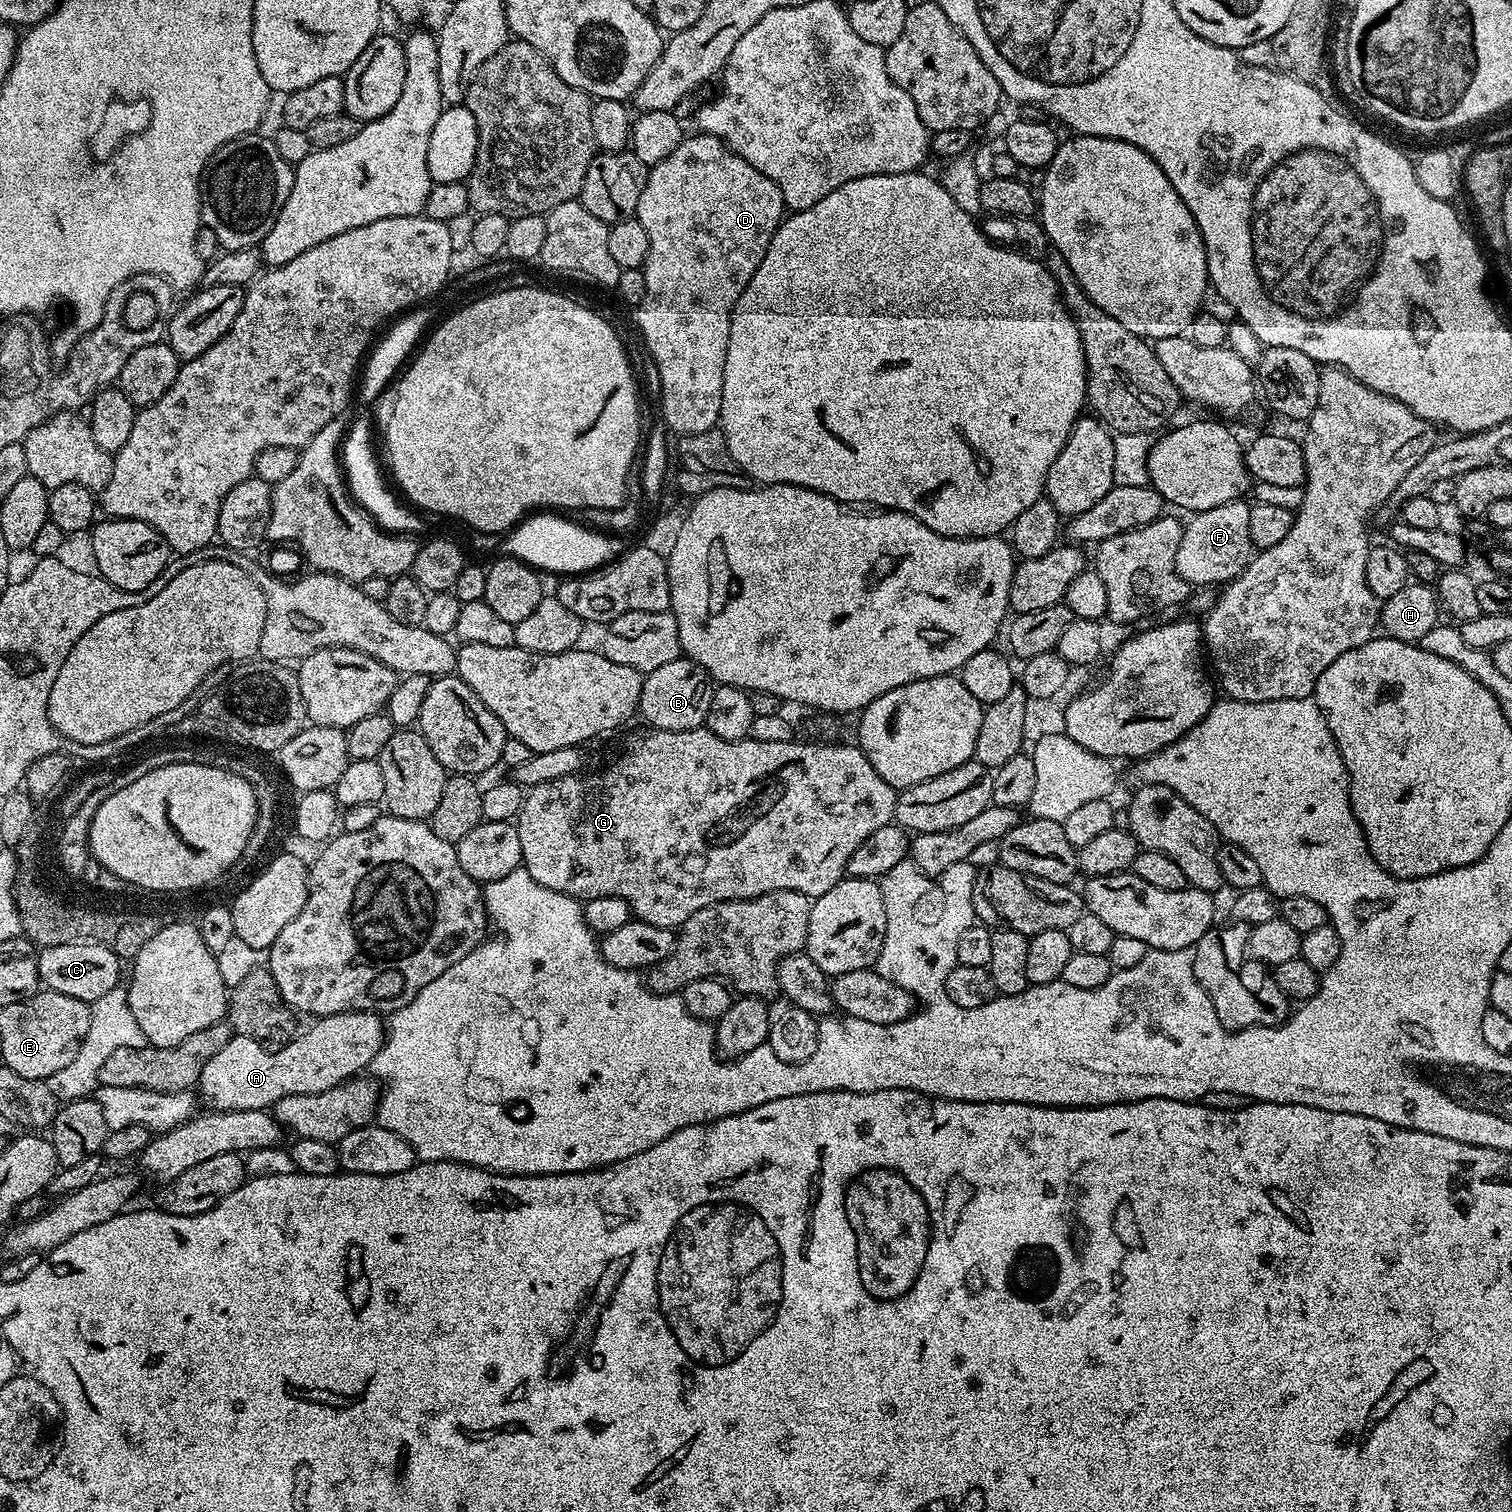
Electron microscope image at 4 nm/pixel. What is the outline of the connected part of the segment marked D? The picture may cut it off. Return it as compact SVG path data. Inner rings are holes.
M703 134L695 135L689 135L683 140L678 146L678 150L674 150L674 154L662 158L662 162L649 167L646 186L642 189L642 198L638 198L634 217L638 222L642 222L642 227L646 229L646 238L650 238L650 250L646 254L646 262L642 269L646 278L646 298L642 298L642 302L635 309L636 322L634 321L634 324L645 346L648 347L649 353L653 356L653 360L657 364L658 376L661 378L658 395L659 415L668 423L669 430L678 432L677 434L681 437L702 434L703 431L715 428L720 423L722 382L726 370L726 350L730 342L732 308L738 302L742 290L746 290L750 278L754 278L754 270L758 270L774 234L779 230L786 216L782 190L778 190L778 186L774 182L770 182L770 178L766 178L766 174L762 174L762 170L754 170L754 166L750 166L750 162L746 162L738 154L734 154L718 138Z

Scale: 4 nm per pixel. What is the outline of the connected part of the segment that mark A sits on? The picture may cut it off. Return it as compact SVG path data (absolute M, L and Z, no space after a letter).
M343 1012L342 1014L330 1014L329 1016L319 1017L313 1024L316 1024L313 1028L308 1028L305 1032L303 1029L299 1035L289 1040L288 1043L273 1047L271 1050L264 1046L258 1046L256 1040L249 1036L229 1035L226 1046L222 1046L222 1050L218 1050L218 1054L214 1054L214 1058L210 1058L210 1062L206 1062L206 1066L202 1066L202 1074L200 1075L198 1085L199 1099L203 1103L205 1100L208 1103L207 1107L209 1109L218 1112L233 1112L234 1110L258 1110L259 1108L268 1110L282 1098L293 1096L294 1094L322 1094L322 1090L330 1090L334 1086L344 1083L346 1080L353 1079L357 1074L363 1073L360 1071L363 1068L365 1071L371 1065L374 1054L378 1054L378 1050L384 1044L386 1035L386 1024L379 1012Z

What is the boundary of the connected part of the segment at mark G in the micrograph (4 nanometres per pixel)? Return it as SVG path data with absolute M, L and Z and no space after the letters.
M706 727L695 728L694 730L682 730L681 732L667 732L661 728L644 731L648 732L634 733L625 742L624 749L620 752L620 757L609 768L604 768L601 772L592 772L589 776L577 774L574 776L554 778L550 782L542 782L538 786L527 789L524 804L521 806L520 814L516 817L514 823L518 830L518 839L522 841L522 858L524 859L522 866L534 878L534 882L538 882L555 892L561 892L567 896L575 896L584 902L593 900L599 896L617 896L618 898L622 898L622 902L628 904L628 909L631 910L635 919L641 920L642 922L650 922L650 926L662 926L663 928L676 930L679 929L681 924L686 922L686 918L690 918L690 914L694 914L698 910L702 910L706 906L717 904L718 902L745 900L746 898L761 896L762 894L770 894L774 890L794 890L798 894L806 894L810 898L826 894L826 890L830 890L838 881L845 879L848 863L850 862L850 854L854 854L854 850L858 850L858 846L862 846L862 842L866 838L870 838L870 834L874 834L874 830L882 830L882 826L893 823L896 815L897 789L888 785L886 778L882 778L882 774L878 774L878 770L874 770L874 766L870 766L866 754L855 743L811 742L812 744L796 744L797 741L795 739L790 739L786 742L762 742L761 740L753 740L751 738L747 740L723 740L722 738L718 738L718 734L714 734Z

